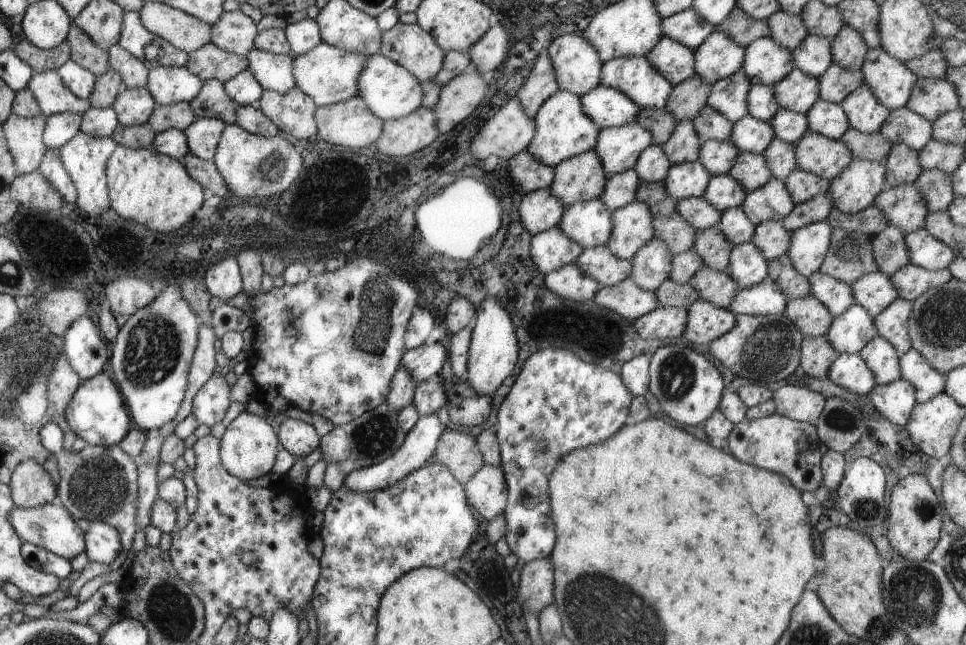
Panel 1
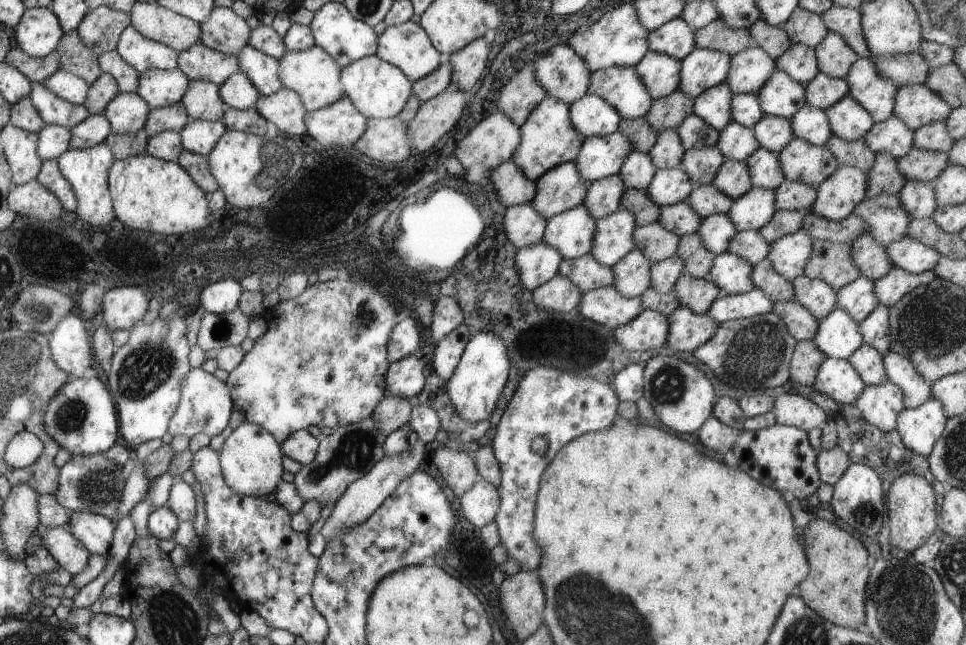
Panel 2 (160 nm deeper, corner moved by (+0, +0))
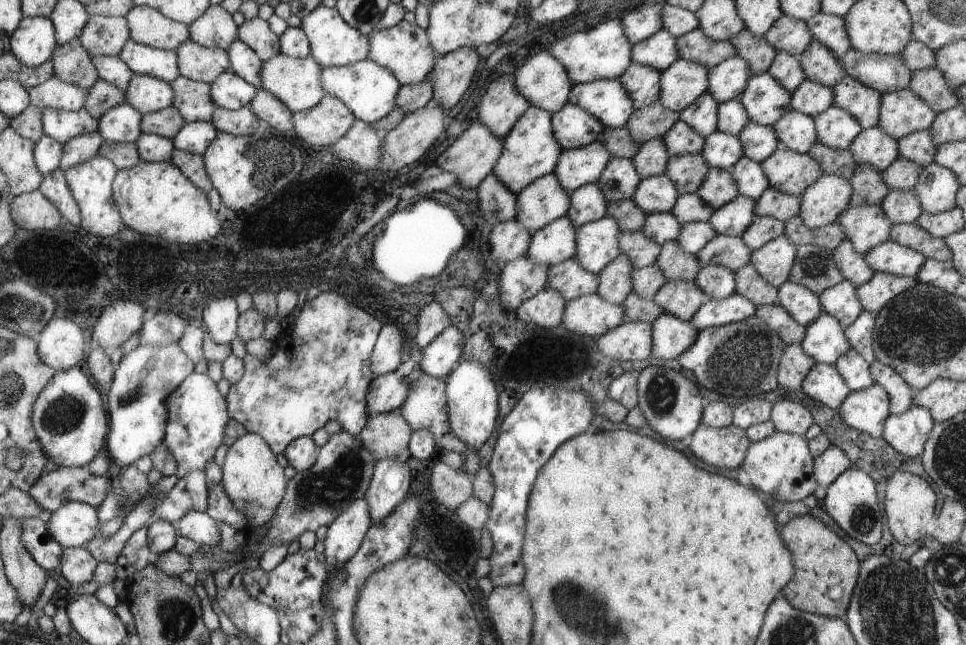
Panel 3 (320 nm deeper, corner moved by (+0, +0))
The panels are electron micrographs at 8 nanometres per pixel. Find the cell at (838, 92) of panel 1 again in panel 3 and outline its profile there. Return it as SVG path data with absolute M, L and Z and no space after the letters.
M804 80L791 94L792 109L812 118L818 117L834 104L834 90L830 86L824 86L812 80Z

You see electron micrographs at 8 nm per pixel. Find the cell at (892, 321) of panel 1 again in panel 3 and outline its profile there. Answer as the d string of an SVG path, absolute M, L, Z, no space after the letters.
M863 311L848 328L844 330L850 346L868 363L874 362L877 358L874 355L872 346L872 334L874 334L874 324L876 324L876 313Z

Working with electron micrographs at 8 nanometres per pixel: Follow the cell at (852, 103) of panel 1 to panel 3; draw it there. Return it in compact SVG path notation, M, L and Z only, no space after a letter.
M838 106L824 110L814 122L816 122L817 142L834 150L849 149L854 138L863 130L857 118Z

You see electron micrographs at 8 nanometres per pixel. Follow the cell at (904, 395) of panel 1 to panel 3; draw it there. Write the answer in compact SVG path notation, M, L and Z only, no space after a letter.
M875 383L866 389L852 391L844 404L838 408L838 412L840 412L840 418L850 428L854 428L858 432L864 432L864 434L870 434L875 438L881 438L884 434L884 422L890 416L890 396L880 384Z

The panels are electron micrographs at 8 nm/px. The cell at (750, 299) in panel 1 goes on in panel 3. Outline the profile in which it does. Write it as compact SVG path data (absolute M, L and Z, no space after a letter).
M734 293L726 299L712 298L692 316L692 322L698 330L717 328L726 324L741 322L755 316L758 306L744 298L742 294Z

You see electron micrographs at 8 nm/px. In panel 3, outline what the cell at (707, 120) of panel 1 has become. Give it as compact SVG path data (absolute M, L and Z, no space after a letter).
M679 120L675 126L663 138L668 154L680 156L680 154L699 154L706 144L706 138L694 132L686 122Z

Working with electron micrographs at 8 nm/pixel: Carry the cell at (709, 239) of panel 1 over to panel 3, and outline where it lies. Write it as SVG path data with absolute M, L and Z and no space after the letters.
M674 240L662 245L655 266L662 270L662 274L668 278L668 281L684 280L685 282L692 282L696 279L698 272L702 270L698 260L700 258L696 258L694 254L682 252L678 240Z

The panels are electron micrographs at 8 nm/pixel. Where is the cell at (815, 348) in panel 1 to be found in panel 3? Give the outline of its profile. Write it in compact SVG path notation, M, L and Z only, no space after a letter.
M801 343L786 345L778 366L778 384L785 391L800 391L804 378L816 364Z

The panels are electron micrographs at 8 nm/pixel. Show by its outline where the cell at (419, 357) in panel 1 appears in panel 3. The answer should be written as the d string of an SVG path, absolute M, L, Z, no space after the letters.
M398 371L374 377L370 392L366 394L369 416L400 409L410 394L410 384Z

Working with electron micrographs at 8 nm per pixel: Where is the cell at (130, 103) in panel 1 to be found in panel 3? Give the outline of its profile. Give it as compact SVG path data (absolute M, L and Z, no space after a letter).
M128 102L114 106L109 113L99 119L99 130L104 141L133 144L142 136L144 116Z

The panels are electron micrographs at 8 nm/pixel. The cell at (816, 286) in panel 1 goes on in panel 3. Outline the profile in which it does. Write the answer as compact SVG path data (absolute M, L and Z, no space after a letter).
M787 281L777 288L777 304L780 304L790 316L794 316L802 326L808 327L823 313L820 294L814 294L806 286Z

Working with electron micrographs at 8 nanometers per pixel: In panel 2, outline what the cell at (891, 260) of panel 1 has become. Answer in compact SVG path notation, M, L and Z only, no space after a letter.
M861 234L850 246L852 262L863 277L877 281L893 267L885 253L886 247L876 245L871 234Z

